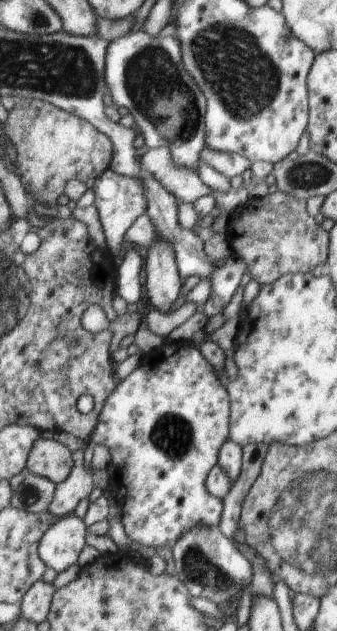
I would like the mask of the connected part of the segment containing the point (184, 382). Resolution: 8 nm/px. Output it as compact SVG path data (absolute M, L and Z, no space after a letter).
M173 345L173 347L164 347L154 349L150 353L146 353L140 361L139 367L132 371L119 385L113 389L113 393L105 399L97 425L93 429L92 441L96 445L105 445L111 453L111 461L106 469L110 478L110 492L117 498L121 510L121 521L126 535L131 539L133 545L143 545L145 547L167 547L172 549L177 543L177 539L185 533L189 533L189 529L209 528L217 529L221 523L223 511L222 500L212 496L206 488L206 479L212 467L218 464L218 455L221 445L230 439L229 423L230 423L230 399L227 388L221 384L215 369L207 362L201 354L199 348L192 345Z

